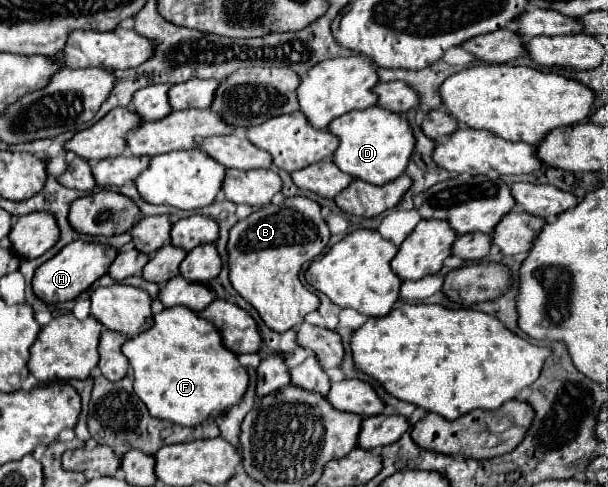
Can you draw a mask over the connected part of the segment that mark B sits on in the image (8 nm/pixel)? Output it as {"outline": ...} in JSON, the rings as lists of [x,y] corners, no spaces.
{"outline":[[[291,197],[285,199],[283,205],[265,205],[261,209],[255,209],[247,219],[237,221],[231,231],[229,231],[229,241],[227,241],[227,263],[229,263],[229,281],[233,289],[247,301],[251,303],[259,317],[265,321],[265,325],[271,331],[283,333],[289,331],[297,325],[303,323],[305,315],[315,311],[319,307],[319,299],[313,291],[303,287],[299,281],[299,271],[305,261],[315,259],[321,255],[329,241],[329,229],[325,219],[321,217],[321,207],[307,199],[307,197]]]}

